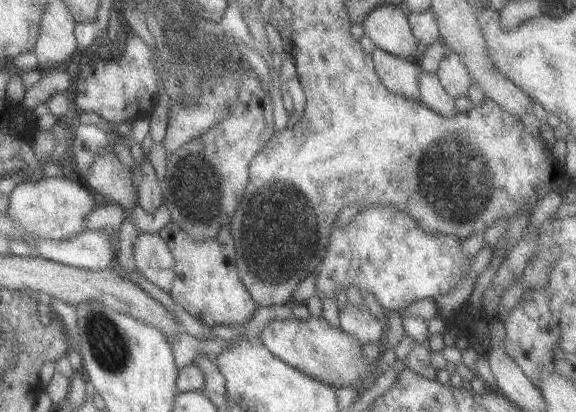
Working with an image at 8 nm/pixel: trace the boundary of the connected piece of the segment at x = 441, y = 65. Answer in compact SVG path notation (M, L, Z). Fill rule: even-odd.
M448 50L439 60L436 72L441 87L455 100L458 97L465 97L470 77L465 66L460 62L459 56Z

